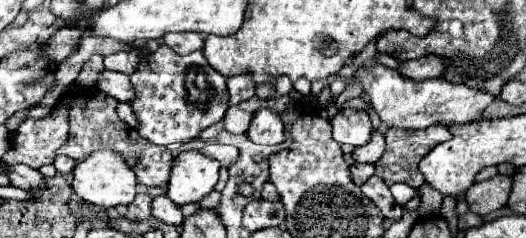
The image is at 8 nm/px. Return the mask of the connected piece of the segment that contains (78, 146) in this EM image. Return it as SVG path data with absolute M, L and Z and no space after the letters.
M76 86L76 92L72 94L72 102L68 104L68 140L58 150L58 154L70 156L76 162L88 158L90 150L112 150L116 154L122 154L126 164L134 170L136 178L144 186L162 186L170 178L170 164L172 164L172 152L166 146L158 146L152 142L146 142L136 130L132 130L128 124L124 124L118 114L114 98L110 94L98 90L98 88L82 88Z

